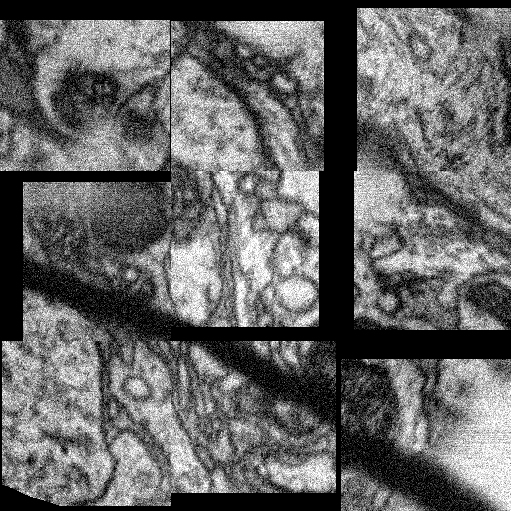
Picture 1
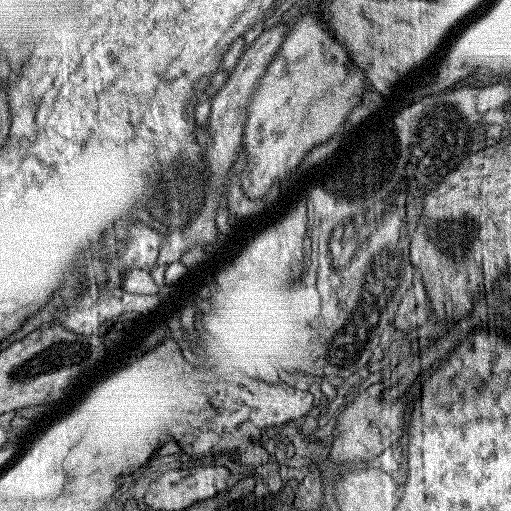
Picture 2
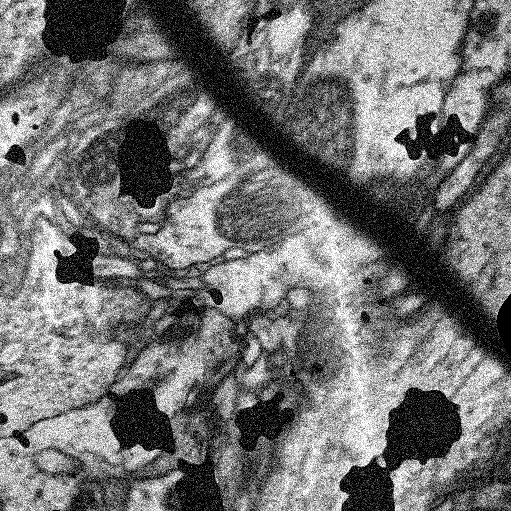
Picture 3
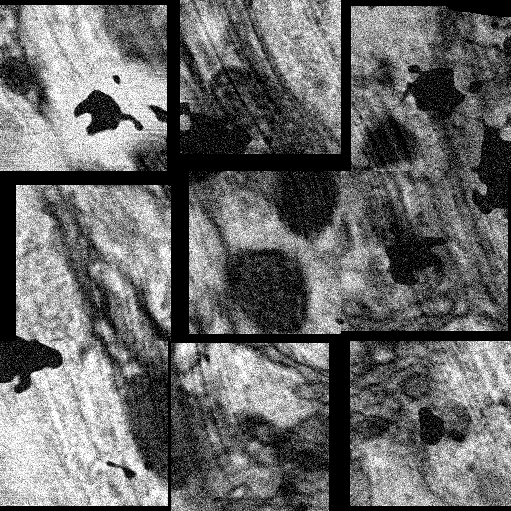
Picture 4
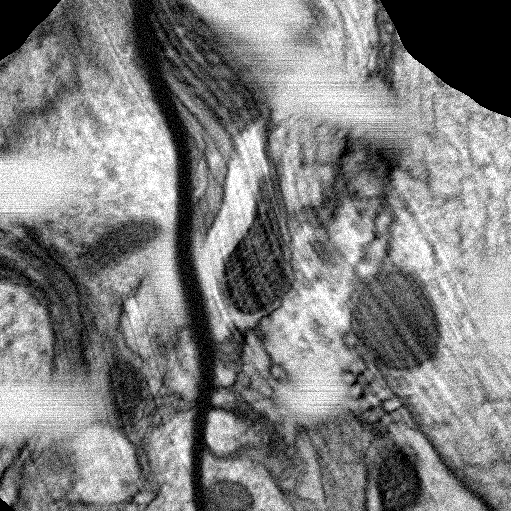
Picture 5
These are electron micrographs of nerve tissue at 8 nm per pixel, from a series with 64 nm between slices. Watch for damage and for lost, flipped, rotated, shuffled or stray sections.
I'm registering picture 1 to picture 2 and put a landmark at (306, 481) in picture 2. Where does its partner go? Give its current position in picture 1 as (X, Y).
(192, 453)

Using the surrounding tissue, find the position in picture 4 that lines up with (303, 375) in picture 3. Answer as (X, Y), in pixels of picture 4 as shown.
(180, 474)

